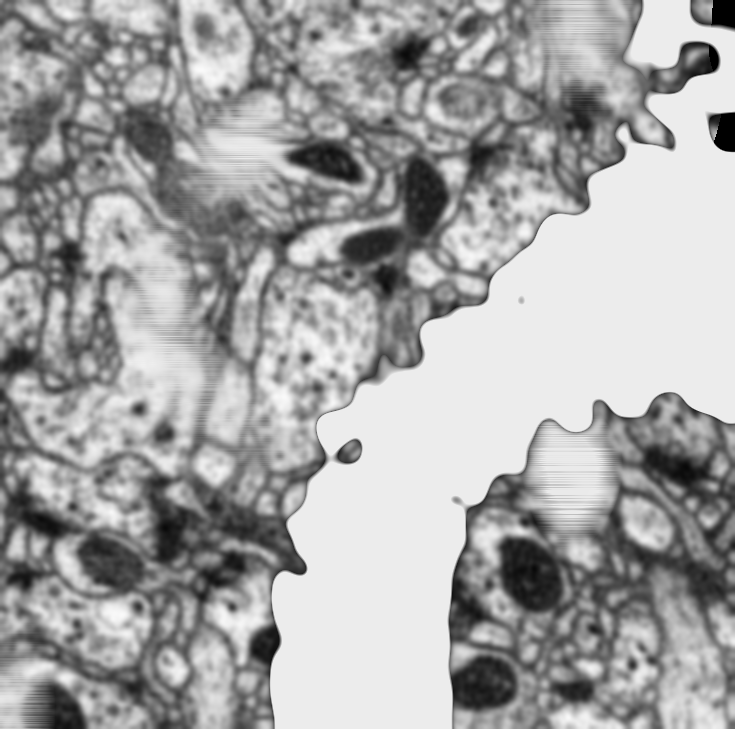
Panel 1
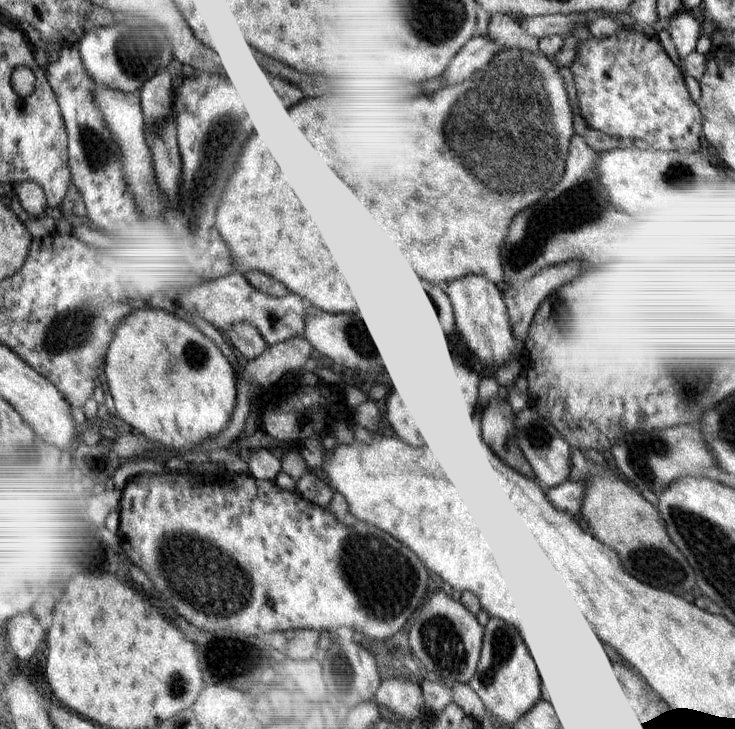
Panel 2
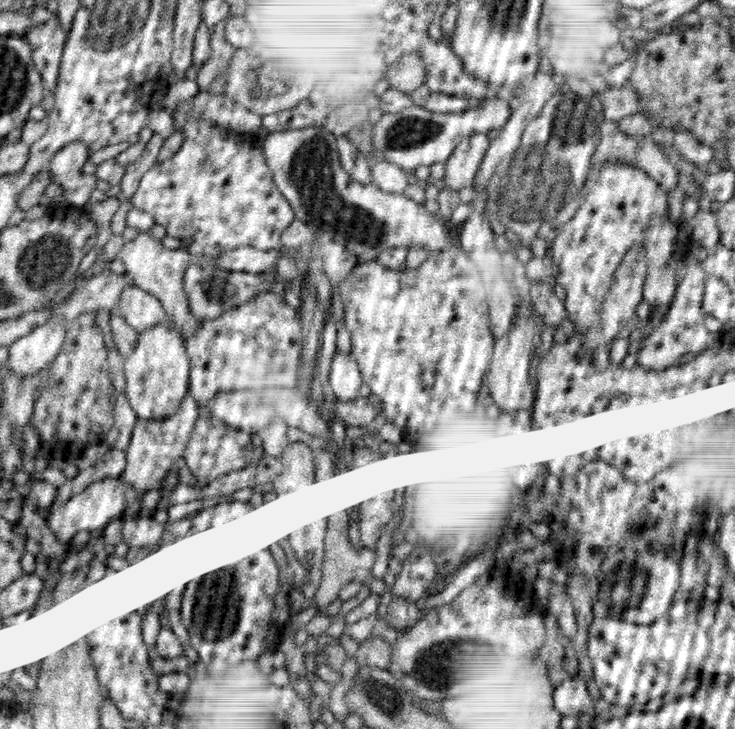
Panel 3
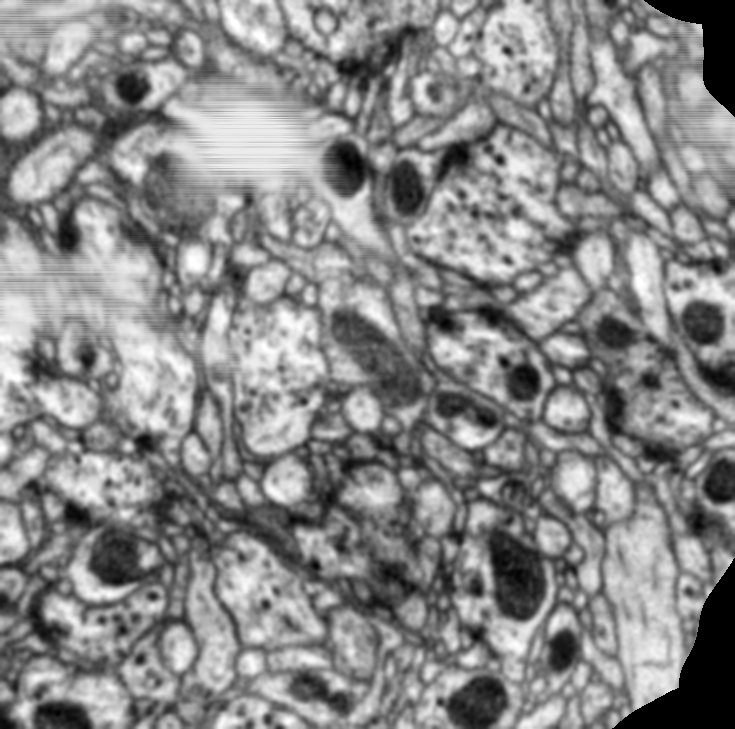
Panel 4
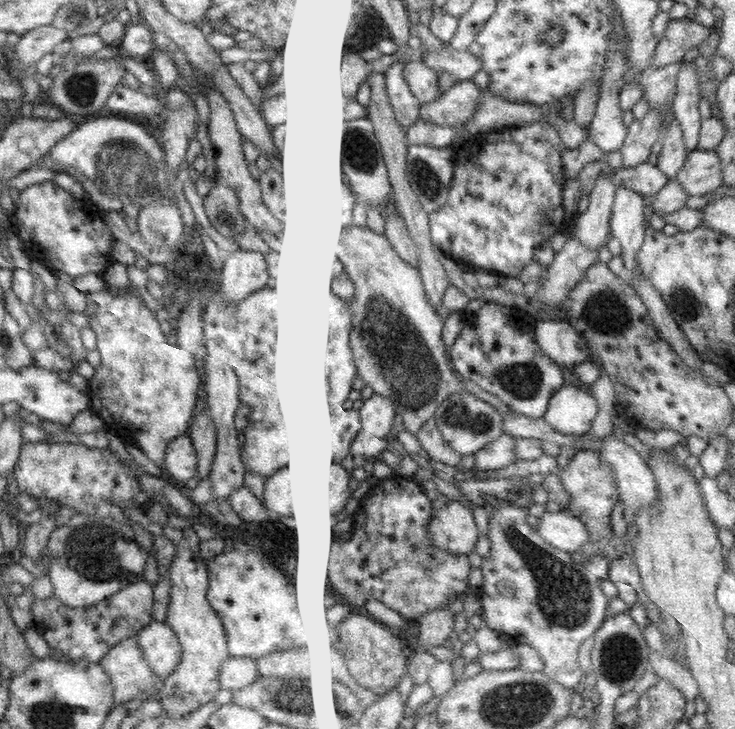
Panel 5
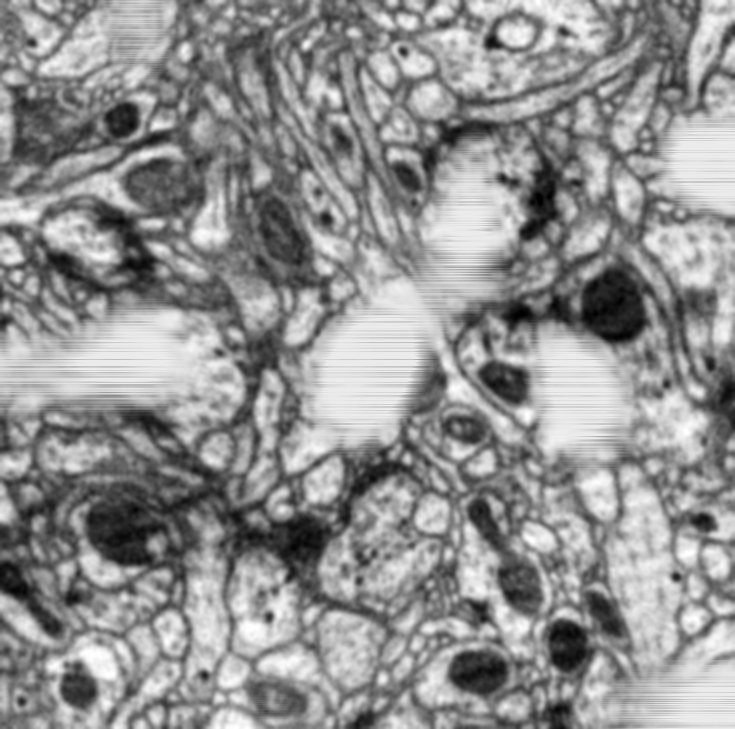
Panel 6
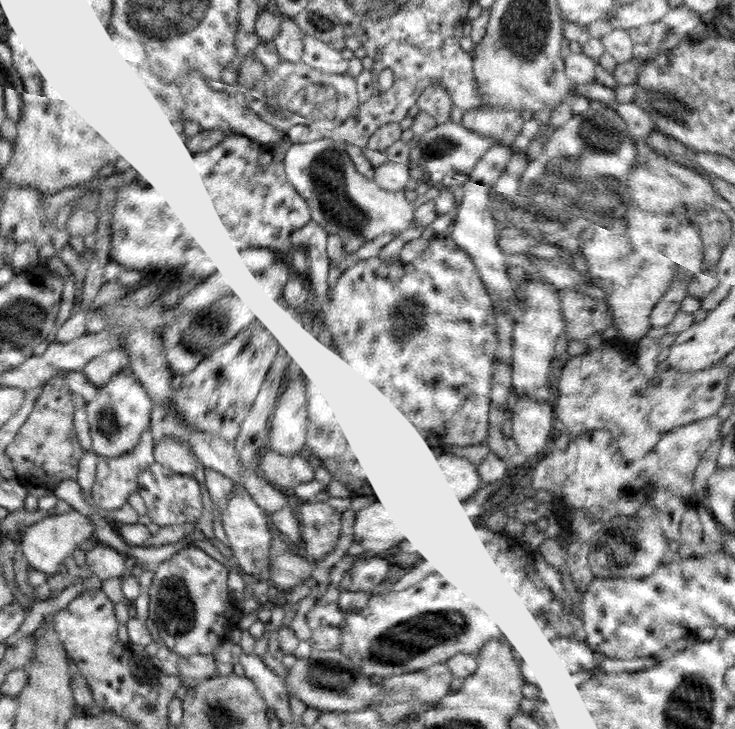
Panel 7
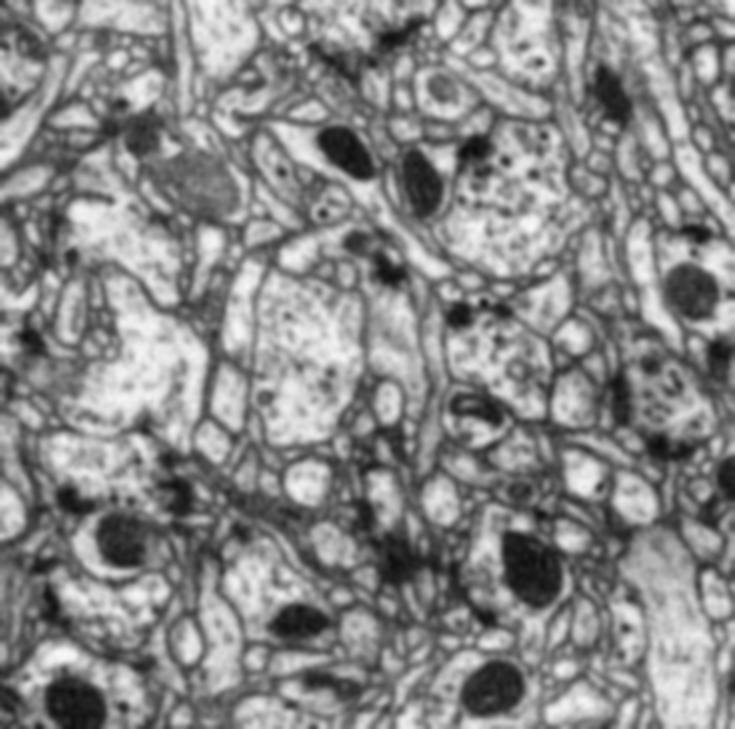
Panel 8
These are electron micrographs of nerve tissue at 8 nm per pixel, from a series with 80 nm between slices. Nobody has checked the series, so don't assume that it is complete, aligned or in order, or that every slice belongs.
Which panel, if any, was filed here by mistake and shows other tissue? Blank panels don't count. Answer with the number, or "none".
2

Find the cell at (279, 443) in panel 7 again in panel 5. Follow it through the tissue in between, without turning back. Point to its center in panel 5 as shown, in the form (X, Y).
(377, 412)

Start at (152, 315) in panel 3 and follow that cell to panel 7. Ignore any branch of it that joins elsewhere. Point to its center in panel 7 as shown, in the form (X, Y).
(101, 369)

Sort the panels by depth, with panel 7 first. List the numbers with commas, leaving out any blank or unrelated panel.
7, 3, 1, 8, 4, 5, 6

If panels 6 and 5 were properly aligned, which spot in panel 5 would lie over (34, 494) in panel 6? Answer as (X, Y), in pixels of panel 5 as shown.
(12, 517)

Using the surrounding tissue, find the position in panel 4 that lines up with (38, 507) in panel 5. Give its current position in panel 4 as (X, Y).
(65, 513)

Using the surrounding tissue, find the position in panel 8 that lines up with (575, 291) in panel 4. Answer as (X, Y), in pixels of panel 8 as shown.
(577, 272)

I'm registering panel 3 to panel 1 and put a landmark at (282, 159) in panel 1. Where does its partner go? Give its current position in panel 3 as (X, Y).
(443, 131)

